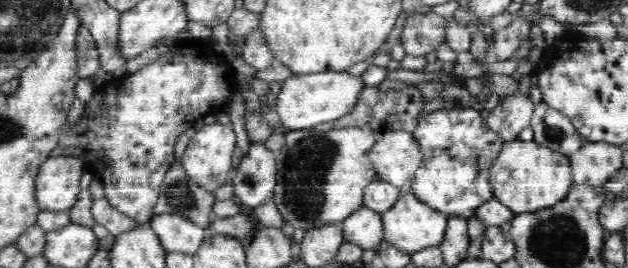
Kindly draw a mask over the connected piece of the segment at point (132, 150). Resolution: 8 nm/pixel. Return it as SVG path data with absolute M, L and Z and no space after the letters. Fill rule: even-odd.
M211 37L202 40L189 38L135 74L124 76L117 88L109 86L103 89L98 84L95 96L85 103L83 116L73 126L63 126L60 146L65 147L64 155L83 158L86 171L100 176L105 188L104 198L137 221L148 222L151 219L151 209L158 199L167 171L174 164L177 137L190 126L200 126L207 114L223 115L224 110L232 106L237 73L225 53L215 51L216 45Z

